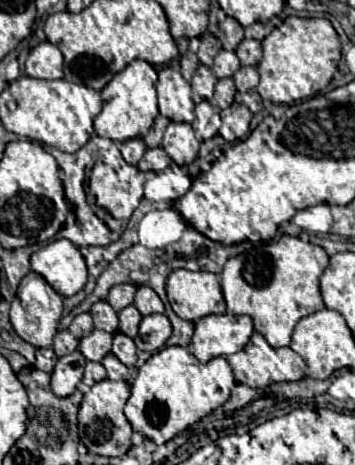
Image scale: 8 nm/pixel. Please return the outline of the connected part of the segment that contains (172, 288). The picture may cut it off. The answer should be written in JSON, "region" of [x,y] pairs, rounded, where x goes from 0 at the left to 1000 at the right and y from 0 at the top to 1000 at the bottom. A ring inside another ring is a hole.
{"region":[[[490,578],[468,609],[473,647],[507,686],[552,690],[580,677],[637,673],[614,591],[580,583]]]}

